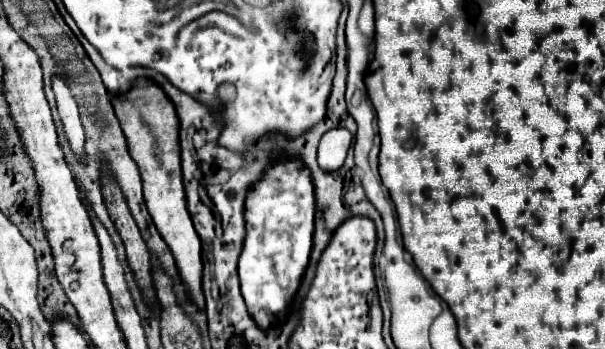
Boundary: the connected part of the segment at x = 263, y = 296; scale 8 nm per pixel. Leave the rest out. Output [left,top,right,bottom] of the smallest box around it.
[238,159,316,329]

